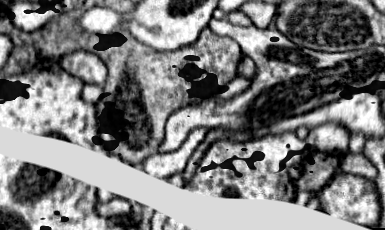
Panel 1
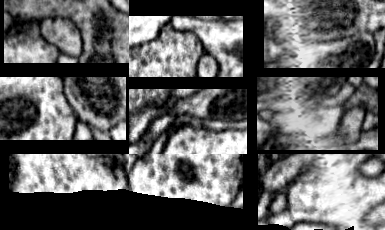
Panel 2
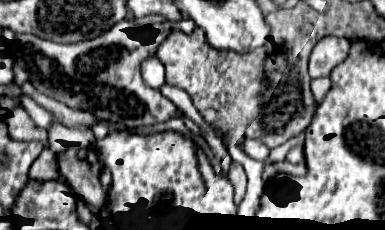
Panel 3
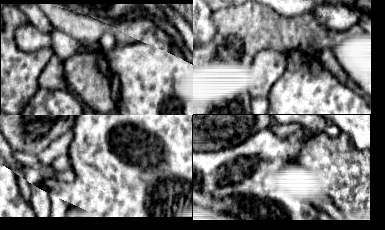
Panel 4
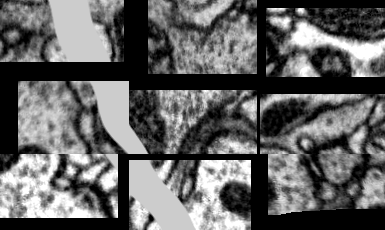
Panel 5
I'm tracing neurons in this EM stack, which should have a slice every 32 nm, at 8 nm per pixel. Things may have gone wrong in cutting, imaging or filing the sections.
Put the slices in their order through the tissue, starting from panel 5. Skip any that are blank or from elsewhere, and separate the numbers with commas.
5, 4, 3, 2, 1

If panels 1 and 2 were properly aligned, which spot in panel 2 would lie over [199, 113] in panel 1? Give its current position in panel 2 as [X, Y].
[161, 107]

